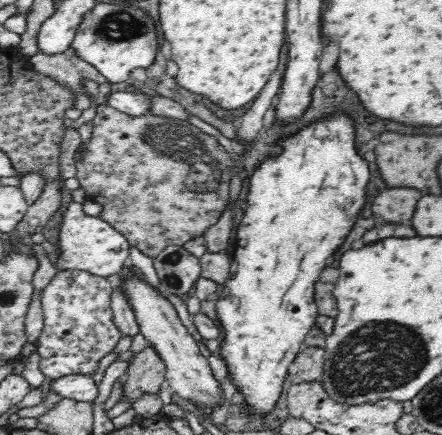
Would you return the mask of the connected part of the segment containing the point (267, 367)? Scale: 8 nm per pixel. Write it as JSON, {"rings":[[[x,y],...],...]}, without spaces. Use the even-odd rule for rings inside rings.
{"rings":[[[341,114],[341,116],[333,116],[333,118],[323,118],[311,126],[302,128],[293,136],[283,139],[278,146],[279,152],[275,156],[267,157],[263,164],[260,164],[255,172],[251,175],[250,189],[248,192],[247,202],[245,204],[245,214],[238,226],[236,233],[236,246],[233,252],[233,259],[231,260],[229,278],[221,285],[219,293],[216,295],[215,313],[217,313],[217,320],[221,324],[221,339],[219,350],[216,352],[224,361],[227,369],[227,378],[235,386],[237,392],[241,392],[243,396],[243,406],[247,412],[248,417],[252,419],[267,418],[267,415],[275,408],[277,399],[281,396],[283,382],[287,377],[287,370],[289,365],[294,362],[296,356],[299,354],[301,343],[305,340],[307,333],[311,327],[316,324],[317,305],[315,305],[315,297],[313,297],[313,290],[321,271],[329,265],[331,258],[334,255],[340,254],[342,244],[345,238],[351,232],[353,225],[356,223],[358,216],[361,214],[361,208],[365,204],[365,188],[369,182],[369,168],[367,162],[357,154],[355,150],[355,128],[353,122]]]}

